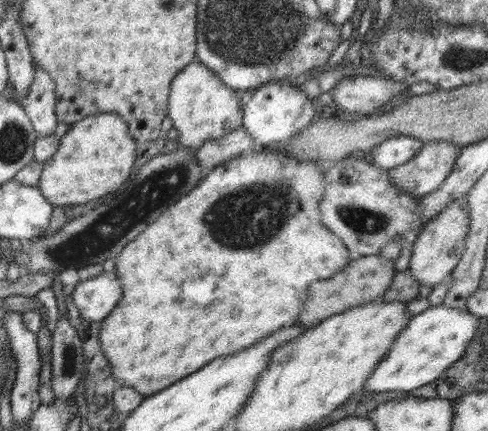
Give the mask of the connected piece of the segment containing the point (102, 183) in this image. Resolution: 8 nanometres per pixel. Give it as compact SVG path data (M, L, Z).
M118 114L86 116L69 126L54 156L43 163L38 188L53 206L86 204L119 191L132 176L136 155L137 142Z

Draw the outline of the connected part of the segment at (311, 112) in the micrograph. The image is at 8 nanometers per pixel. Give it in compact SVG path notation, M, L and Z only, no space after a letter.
M270 81L244 97L242 128L256 140L257 145L272 146L288 141L302 132L319 114L319 106L306 97L299 86Z

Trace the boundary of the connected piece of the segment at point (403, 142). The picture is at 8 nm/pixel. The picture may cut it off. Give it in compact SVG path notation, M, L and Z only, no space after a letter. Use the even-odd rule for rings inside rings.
M391 136L377 144L367 157L388 171L416 156L422 145L421 140L411 136Z

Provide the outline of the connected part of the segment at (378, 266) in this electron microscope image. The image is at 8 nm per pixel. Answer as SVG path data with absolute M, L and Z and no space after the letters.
M378 255L359 256L357 259L351 260L334 276L309 285L296 324L313 328L329 316L344 313L355 306L382 298L391 285L396 271L393 262L382 260L382 258L378 258Z

